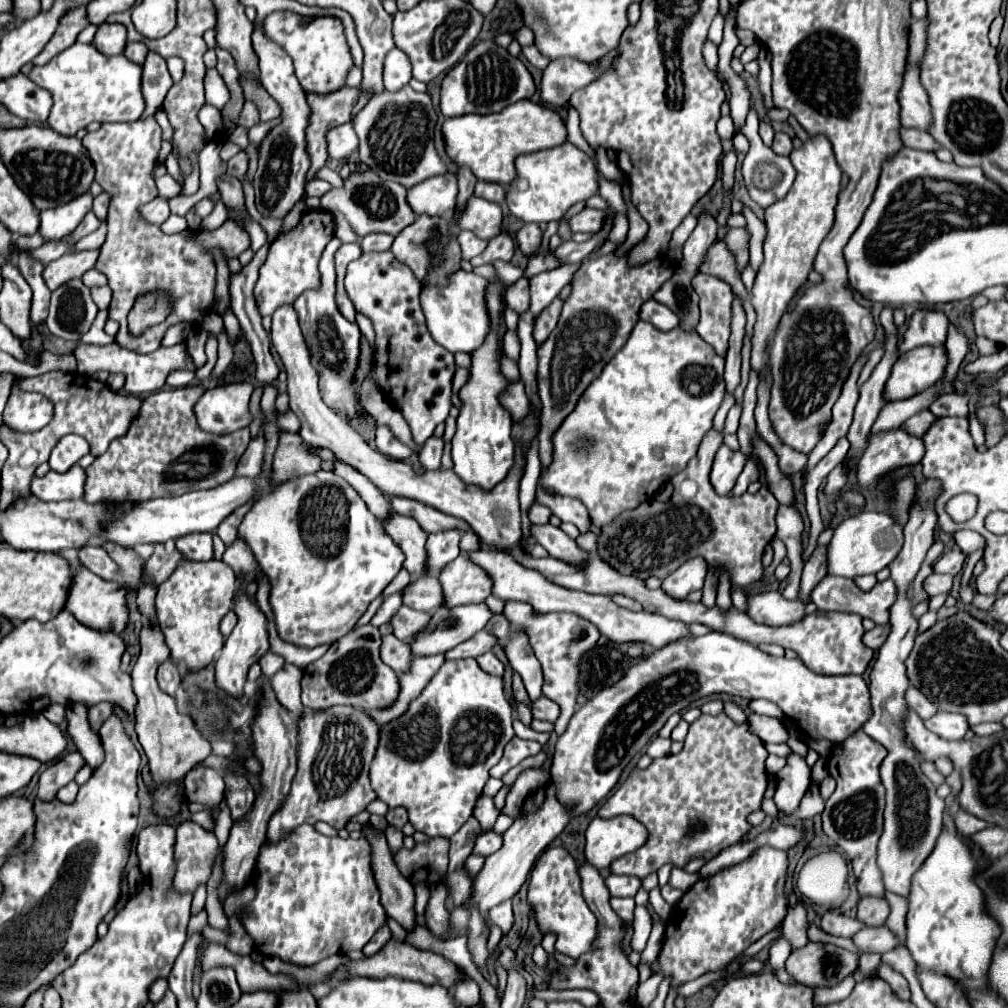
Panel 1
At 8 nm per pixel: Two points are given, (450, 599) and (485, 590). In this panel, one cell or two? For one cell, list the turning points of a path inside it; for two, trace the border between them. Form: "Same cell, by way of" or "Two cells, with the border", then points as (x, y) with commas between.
Same cell, by way of (469, 593)

